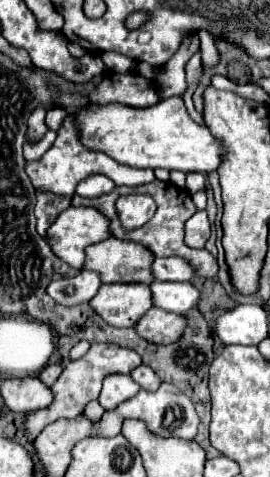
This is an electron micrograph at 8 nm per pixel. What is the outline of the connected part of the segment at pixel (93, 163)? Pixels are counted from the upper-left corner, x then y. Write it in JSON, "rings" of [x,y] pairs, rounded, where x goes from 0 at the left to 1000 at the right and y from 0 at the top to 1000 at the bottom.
{"rings":[[[278,237],[248,241],[226,258],[226,266],[211,270],[211,291],[196,300],[196,308],[137,338],[100,338],[100,367],[130,392],[130,400],[174,400],[219,413],[263,413],[278,405],[285,384],[300,384],[307,375],[322,375],[330,367],[396,367],[404,375],[426,379],[426,388],[478,388],[478,392],[507,392],[530,384],[552,384],[574,375],[559,354],[500,354],[456,342],[433,342],[426,333],[411,333],[404,325],[374,321],[374,317],[337,317],[322,312],[300,296],[293,296],[293,266],[278,254]]]}

